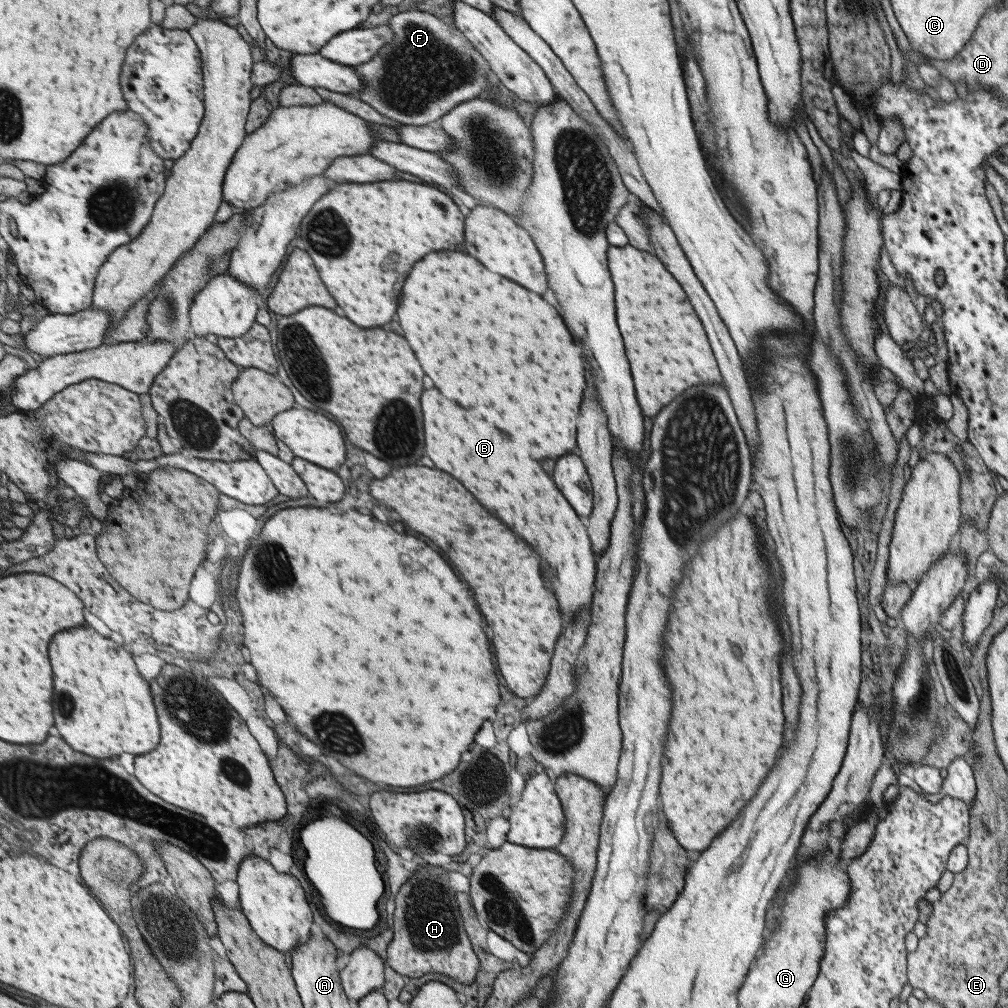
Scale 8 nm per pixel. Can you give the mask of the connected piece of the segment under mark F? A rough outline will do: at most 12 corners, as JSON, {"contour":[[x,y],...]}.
{"contour":[[416,8],[349,96],[401,125],[477,99],[488,61]]}

